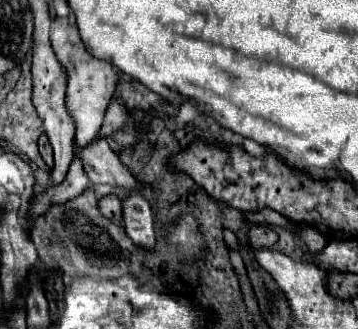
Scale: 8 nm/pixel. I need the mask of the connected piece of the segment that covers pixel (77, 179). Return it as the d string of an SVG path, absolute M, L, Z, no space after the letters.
M74 157L70 169L68 169L68 177L64 179L64 183L60 187L50 187L48 191L44 191L42 195L32 199L32 209L30 209L30 225L34 223L34 219L44 213L50 205L54 203L66 203L72 197L78 197L82 191L86 191L86 187L90 185L90 181L86 179L86 171L84 171L84 163L80 157Z

